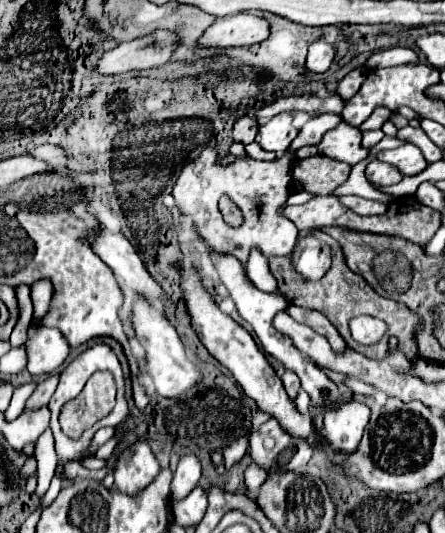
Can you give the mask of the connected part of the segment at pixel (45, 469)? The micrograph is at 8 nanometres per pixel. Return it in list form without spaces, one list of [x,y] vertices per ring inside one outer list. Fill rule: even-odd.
[[[46,429],[40,435],[40,439],[36,441],[34,459],[38,461],[38,487],[36,487],[36,493],[38,493],[38,497],[44,497],[44,493],[48,491],[48,485],[52,481],[52,475],[56,471],[56,463],[58,463],[58,455],[54,451],[54,437],[52,437],[50,429]]]

